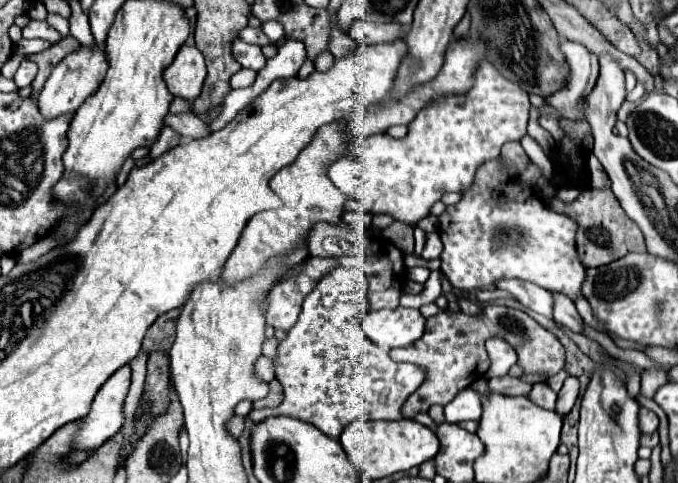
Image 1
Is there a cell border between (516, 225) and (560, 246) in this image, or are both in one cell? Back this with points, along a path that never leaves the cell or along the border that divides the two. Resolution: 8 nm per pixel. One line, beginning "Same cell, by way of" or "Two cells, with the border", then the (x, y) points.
Same cell, by way of (537, 233)

